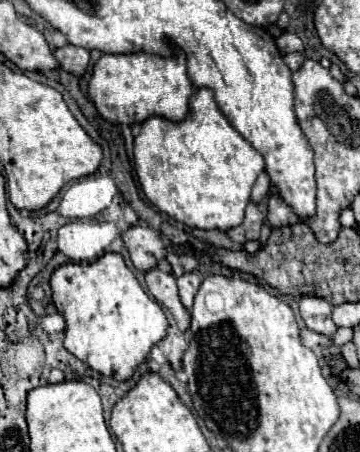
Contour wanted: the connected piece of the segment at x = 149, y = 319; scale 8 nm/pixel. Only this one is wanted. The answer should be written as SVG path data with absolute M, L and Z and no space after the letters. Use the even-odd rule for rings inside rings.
M105 253L95 263L65 263L51 275L53 305L65 317L65 349L97 373L127 381L151 347L165 337L167 317L153 301L119 253Z

